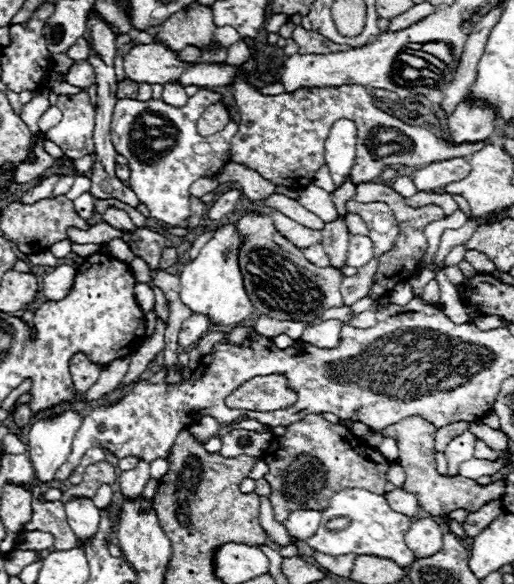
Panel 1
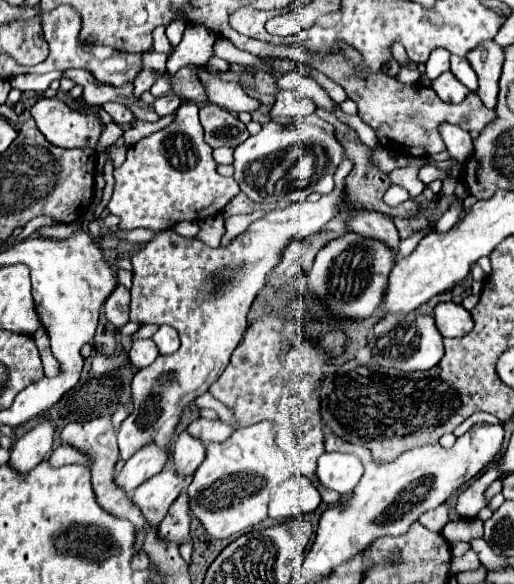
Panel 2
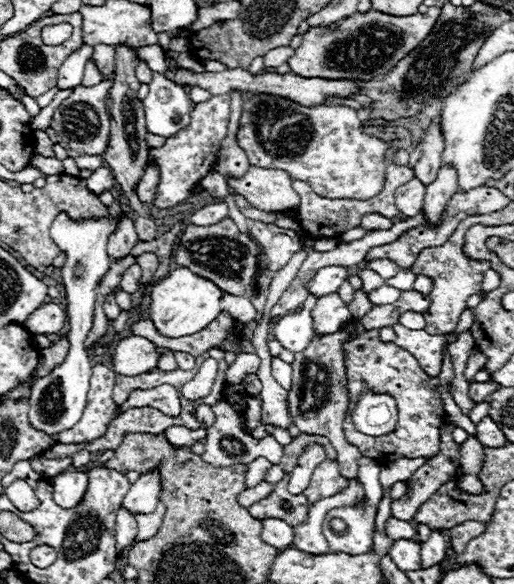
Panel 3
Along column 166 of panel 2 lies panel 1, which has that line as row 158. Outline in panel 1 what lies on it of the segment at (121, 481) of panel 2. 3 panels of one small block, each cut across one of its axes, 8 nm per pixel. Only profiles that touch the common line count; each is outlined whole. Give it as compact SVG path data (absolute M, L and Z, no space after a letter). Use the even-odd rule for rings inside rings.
M450 158L442 162L432 162L420 170L416 170L410 178L416 184L418 192L426 192L432 188L446 186L450 182L458 182L468 176L470 164L464 158Z

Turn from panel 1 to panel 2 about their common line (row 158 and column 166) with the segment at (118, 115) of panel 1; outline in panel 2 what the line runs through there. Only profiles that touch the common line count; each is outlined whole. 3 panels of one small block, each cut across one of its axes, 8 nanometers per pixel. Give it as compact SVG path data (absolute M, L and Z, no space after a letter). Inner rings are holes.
M186 102L178 108L178 116L168 128L154 132L128 148L124 164L118 170L114 170L116 184L106 208L110 214L120 216L120 228L124 230L150 228L160 232L170 230L182 220L204 220L208 216L216 216L240 192L236 180L220 176L216 168L218 164L212 158L212 148L204 142L202 124L198 120L198 106L194 102Z

